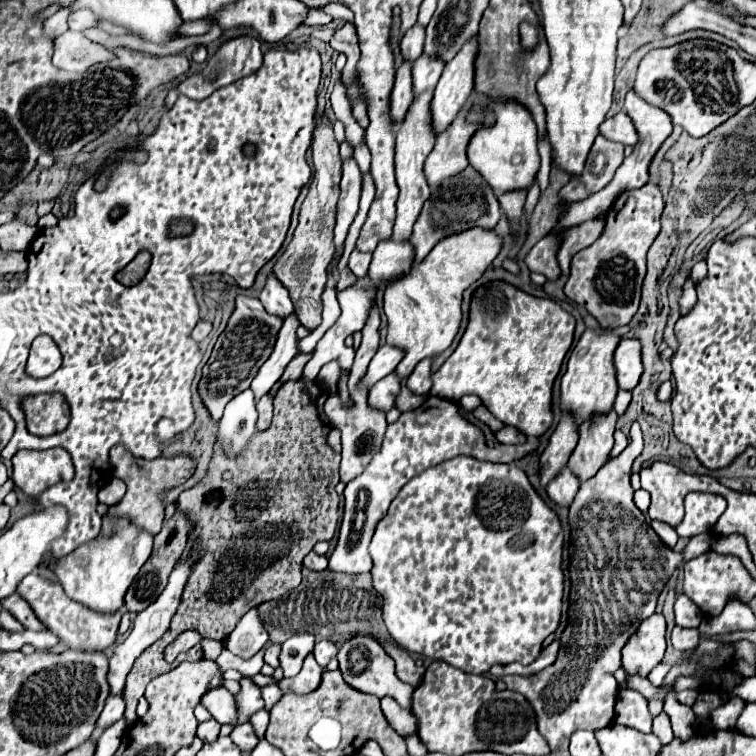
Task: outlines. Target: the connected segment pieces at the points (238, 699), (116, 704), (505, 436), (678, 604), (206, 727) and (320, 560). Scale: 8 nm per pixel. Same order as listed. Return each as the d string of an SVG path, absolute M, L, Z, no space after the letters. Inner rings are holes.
M241 676L239 684L241 684L241 690L239 694L235 694L235 704L237 704L237 720L241 724L241 722L249 722L251 714L263 708L264 700L261 698L261 688L253 682L251 676Z
M119 694L119 698L107 698L107 704L97 720L97 730L107 730L109 726L113 726L117 720L123 718L123 710L125 710L125 702Z
M505 426L503 430L495 432L495 436L501 444L525 444L527 442L527 436L513 426Z
M681 594L674 604L675 623L684 628L698 628L701 614L697 605L685 594Z
M209 720L209 722L199 724L197 736L199 736L203 742L215 742L217 736L219 736L219 730L221 730L221 724L219 724L217 720Z
M309 552L303 560L303 566L309 570L315 570L315 572L321 572L327 568L327 556L319 556L315 552Z

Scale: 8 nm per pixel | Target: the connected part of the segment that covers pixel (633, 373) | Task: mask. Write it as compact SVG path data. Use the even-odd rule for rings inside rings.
M623 338L615 350L617 382L621 390L633 390L643 372L641 366L641 342L635 338Z

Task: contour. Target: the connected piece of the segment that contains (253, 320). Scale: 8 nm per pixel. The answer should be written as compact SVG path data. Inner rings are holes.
M239 294L235 298L235 310L227 322L225 332L217 338L217 344L213 348L213 354L209 362L203 366L203 378L199 380L199 392L203 404L209 408L211 416L215 420L221 418L223 408L227 406L229 400L233 400L237 394L249 388L251 380L263 366L265 358L273 352L277 334L283 326L283 318L269 314L259 298L243 296Z

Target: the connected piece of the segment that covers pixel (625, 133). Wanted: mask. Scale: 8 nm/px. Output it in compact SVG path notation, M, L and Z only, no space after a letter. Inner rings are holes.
M617 112L615 116L607 118L599 132L609 138L609 140L615 140L615 142L621 142L621 144L629 144L633 146L637 142L637 132L635 132L635 126L631 122L631 118L625 114L625 112Z

